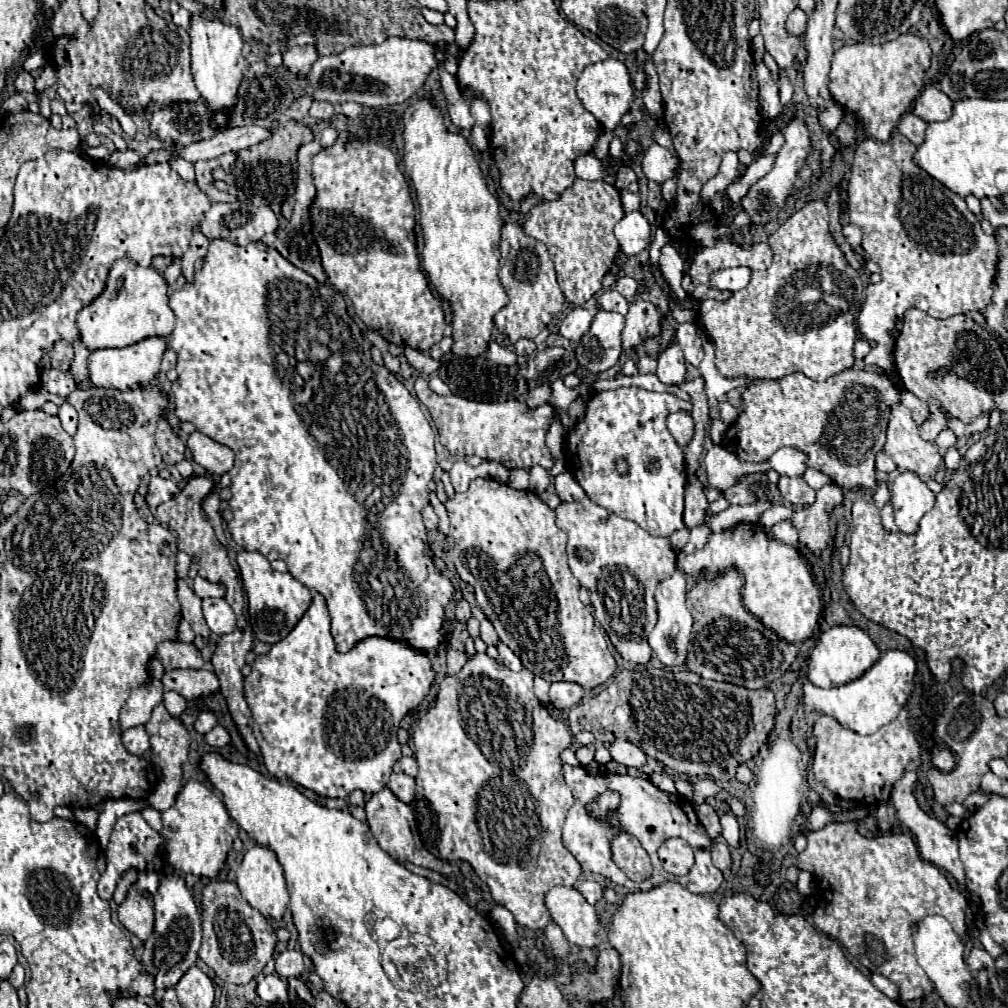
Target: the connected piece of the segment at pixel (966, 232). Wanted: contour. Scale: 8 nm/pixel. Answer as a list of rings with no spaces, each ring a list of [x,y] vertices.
[[[894,132],[888,142],[866,138],[856,150],[848,182],[850,224],[862,228],[862,248],[868,252],[870,260],[880,266],[882,276],[878,284],[866,286],[866,300],[856,318],[860,334],[874,344],[878,344],[878,340],[888,340],[888,334],[896,330],[898,318],[902,318],[908,308],[924,310],[932,318],[950,318],[972,310],[982,312],[992,302],[998,260],[996,238],[982,232],[978,218],[966,208],[964,198],[926,174],[914,162],[914,154],[916,146],[900,132]]]

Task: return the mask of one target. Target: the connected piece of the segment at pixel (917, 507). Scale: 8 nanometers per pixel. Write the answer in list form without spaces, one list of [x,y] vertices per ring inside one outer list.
[[[902,472],[894,478],[890,494],[896,526],[904,534],[914,534],[922,516],[934,506],[934,492],[918,474]]]

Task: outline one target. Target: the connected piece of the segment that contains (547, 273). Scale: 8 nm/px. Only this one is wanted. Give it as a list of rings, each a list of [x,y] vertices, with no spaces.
[[[504,224],[502,228],[502,240],[500,240],[500,282],[510,298],[510,302],[496,314],[494,322],[498,332],[508,336],[506,348],[512,348],[512,344],[518,338],[536,338],[540,330],[544,330],[552,318],[562,312],[564,308],[564,294],[558,288],[556,282],[556,270],[548,256],[548,250],[542,242],[530,238],[524,234],[524,230],[518,224]]]

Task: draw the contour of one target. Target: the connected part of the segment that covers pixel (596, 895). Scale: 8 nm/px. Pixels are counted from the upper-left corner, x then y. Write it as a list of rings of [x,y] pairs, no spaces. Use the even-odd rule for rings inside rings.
[[[580,882],[578,890],[590,904],[596,904],[604,896],[604,888],[598,882]]]

